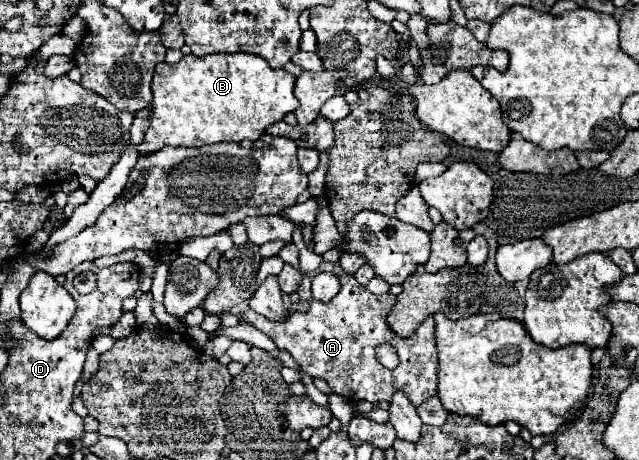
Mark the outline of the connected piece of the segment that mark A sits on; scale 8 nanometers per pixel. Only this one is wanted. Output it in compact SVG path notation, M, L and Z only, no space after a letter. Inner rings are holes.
M322 263L318 267L318 273L322 271L330 271L340 279L340 291L332 301L322 303L312 297L310 279L316 275L316 271L312 271L302 277L302 283L298 287L300 299L310 303L308 311L294 311L284 321L270 321L262 315L256 315L256 311L248 309L244 315L240 315L240 321L258 327L280 349L286 349L304 373L308 373L314 379L324 379L338 395L342 395L350 403L358 403L362 399L372 403L390 403L392 395L396 391L402 391L410 399L410 403L418 407L426 399L434 397L438 383L438 349L434 337L434 317L428 317L410 337L398 337L386 321L396 301L394 295L372 295L354 279L354 275L338 275L338 263ZM382 343L390 343L400 357L400 365L392 371L380 365L376 359L374 349Z

